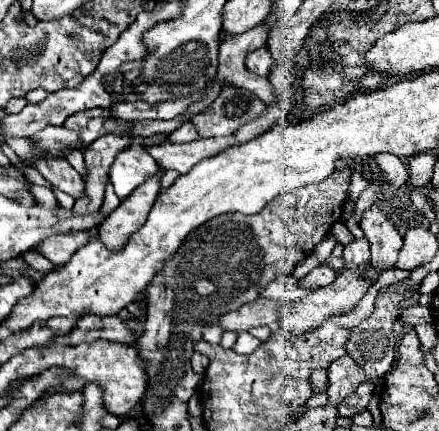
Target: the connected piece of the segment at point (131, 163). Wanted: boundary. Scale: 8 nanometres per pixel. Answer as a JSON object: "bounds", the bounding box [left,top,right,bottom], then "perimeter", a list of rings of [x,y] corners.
{"bounds":[110,145,158,199],"perimeter":[[[132,145],[118,153],[110,167],[110,179],[118,199],[126,199],[138,185],[158,173],[158,165],[142,145]]]}

